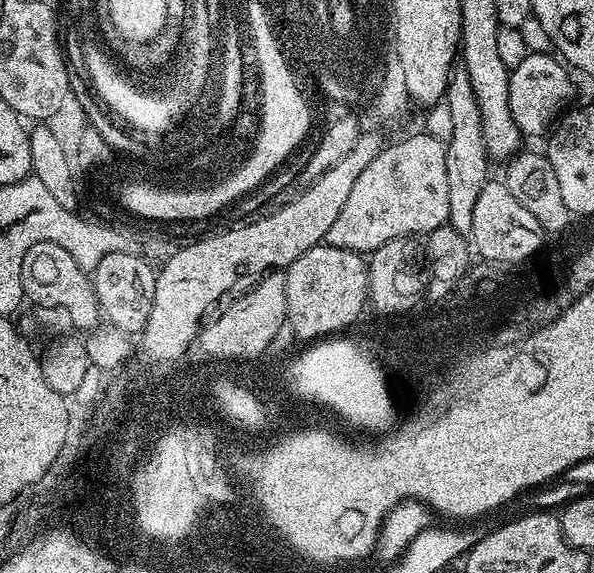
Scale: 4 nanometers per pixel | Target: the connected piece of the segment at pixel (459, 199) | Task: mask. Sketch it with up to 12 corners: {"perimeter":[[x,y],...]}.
{"perimeter":[[453,70],[442,103],[448,223],[467,236],[490,179],[474,85]]}

